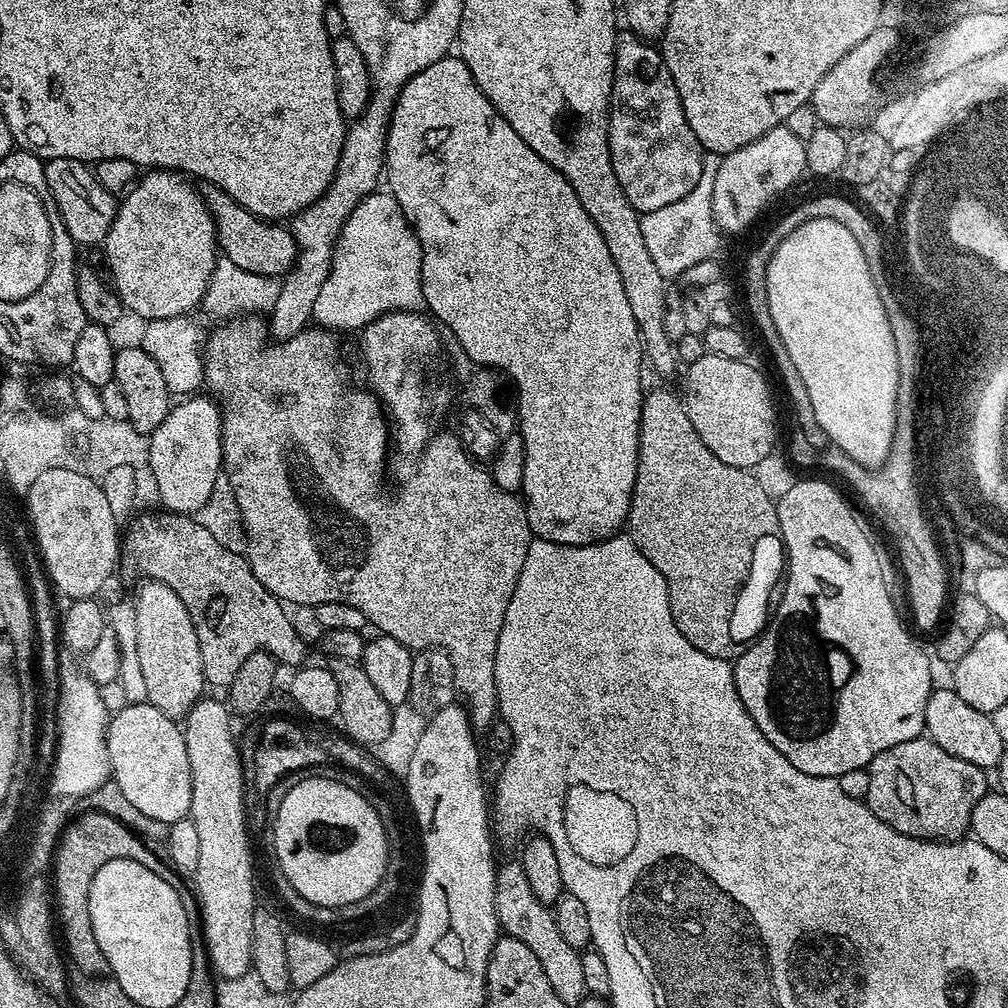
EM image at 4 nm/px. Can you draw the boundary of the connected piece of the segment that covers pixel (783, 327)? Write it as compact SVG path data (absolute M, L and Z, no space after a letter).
M811 220L798 226L798 230L794 230L781 244L776 245L776 252L768 263L768 305L770 318L774 318L774 326L790 354L790 362L798 370L806 386L806 394L810 394L810 406L814 406L814 418L818 418L818 426L822 426L825 437L831 443L833 440L845 452L844 456L849 461L859 467L876 470L886 459L895 432L897 392L900 386L899 356L896 353L895 340L892 337L891 324L883 300L879 297L878 286L872 277L862 246L858 246L850 230L846 230L846 226L833 220Z

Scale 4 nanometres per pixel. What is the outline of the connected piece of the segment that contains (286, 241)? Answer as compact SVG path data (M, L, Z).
M209 187L207 191L208 213L216 223L216 243L223 256L234 262L241 272L279 278L291 273L298 249L296 239L287 227L257 218L254 213L247 212L242 205L234 202L234 198L230 198L230 194L221 188Z

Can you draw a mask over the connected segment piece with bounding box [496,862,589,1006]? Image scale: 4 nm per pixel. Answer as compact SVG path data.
M518 862L501 863L496 869L496 917L507 935L518 938L518 942L526 942L526 946L534 950L542 970L546 970L546 978L554 989L554 994L558 994L562 1002L570 1006L577 1006L583 1002L589 993L585 975L582 974L581 953L564 941L549 905L534 898L534 890L530 890L526 870Z

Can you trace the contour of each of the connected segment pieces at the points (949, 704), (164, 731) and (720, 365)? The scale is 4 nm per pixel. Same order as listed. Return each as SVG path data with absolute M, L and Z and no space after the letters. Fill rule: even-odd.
M937 687L926 702L926 718L924 732L927 739L934 741L946 754L954 754L954 758L962 758L962 762L970 762L985 770L992 770L999 765L1006 754L1006 745L998 735L991 715L982 710L974 710L970 702L962 702L951 687Z
M147 702L129 704L120 711L116 721L110 732L110 747L114 774L122 782L122 794L126 794L127 800L142 810L146 818L158 818L158 822L166 822L169 826L185 819L192 811L192 775L181 725Z
M705 354L687 365L682 399L698 438L726 466L755 469L756 464L774 452L776 444L776 408L764 376L748 360L735 360Z

